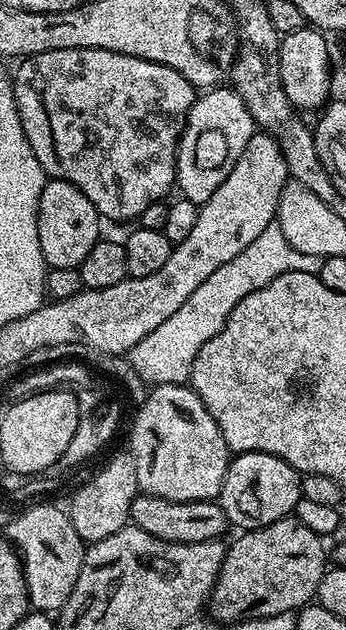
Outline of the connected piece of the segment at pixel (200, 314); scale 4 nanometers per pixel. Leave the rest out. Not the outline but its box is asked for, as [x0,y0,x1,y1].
[128,225,321,387]

